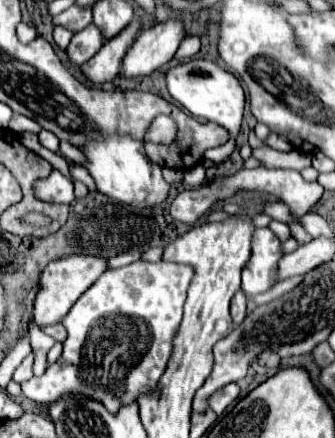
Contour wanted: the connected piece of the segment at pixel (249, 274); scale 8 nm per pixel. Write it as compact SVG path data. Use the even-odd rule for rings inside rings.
M255 229L253 233L253 253L249 265L243 269L241 289L247 297L255 297L259 293L269 291L277 281L277 263L283 257L281 241L273 235L271 229Z

